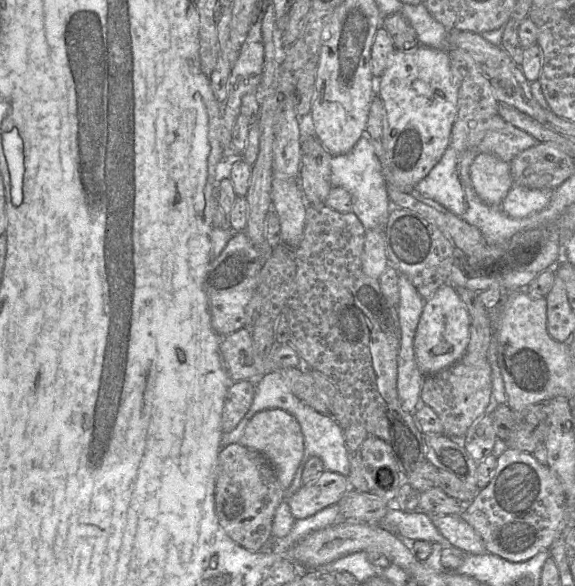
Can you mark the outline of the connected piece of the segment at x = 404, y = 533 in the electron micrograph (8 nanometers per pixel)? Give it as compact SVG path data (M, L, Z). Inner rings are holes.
M395 505L389 509L380 523L369 523L396 527L396 534L404 541L424 540L439 543L443 548L453 547L433 524L430 515L424 512L403 512Z

